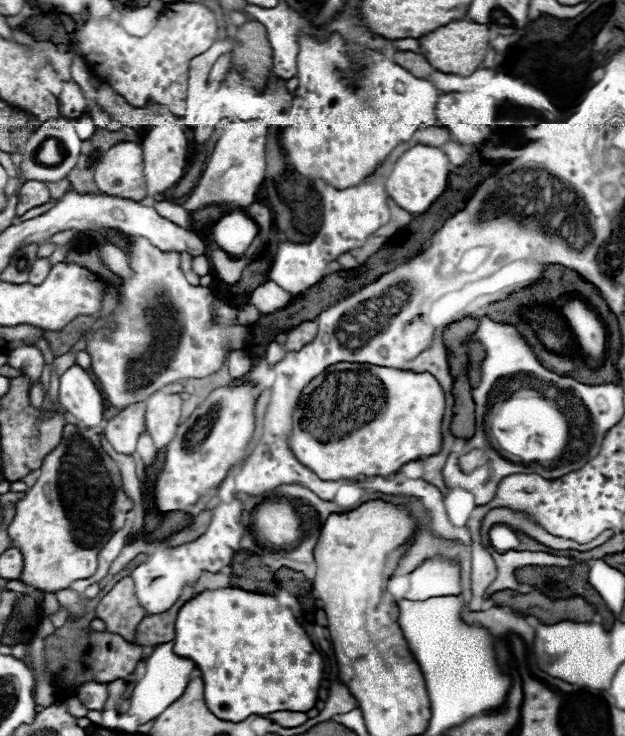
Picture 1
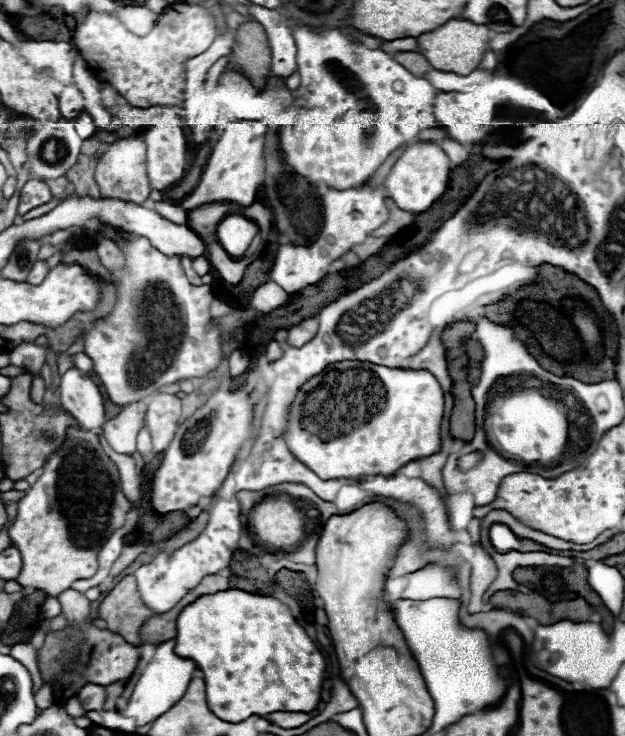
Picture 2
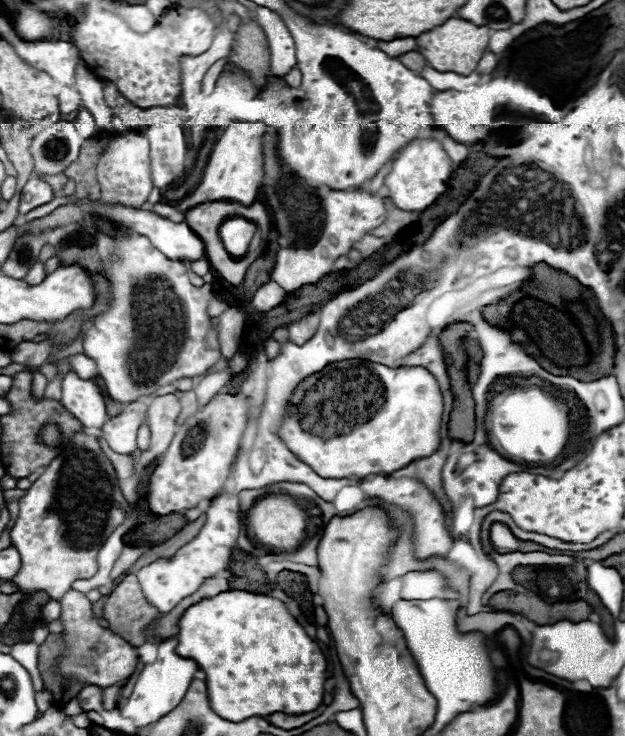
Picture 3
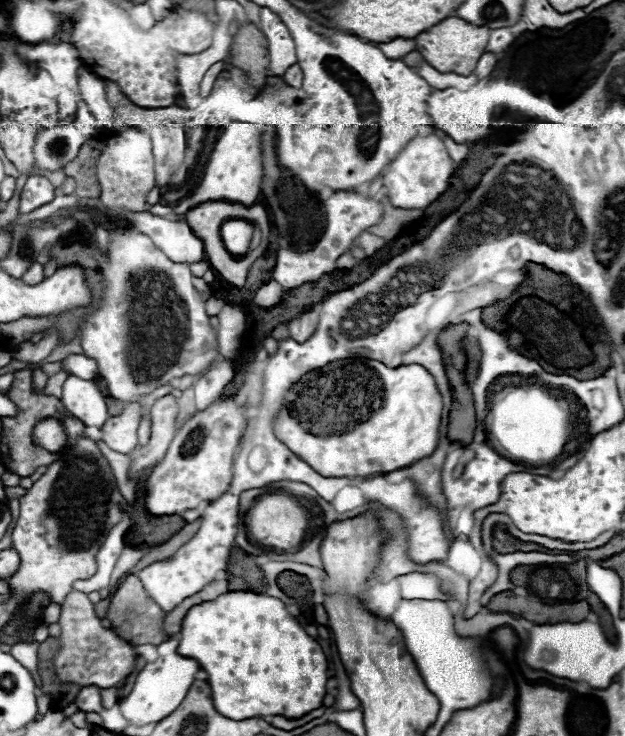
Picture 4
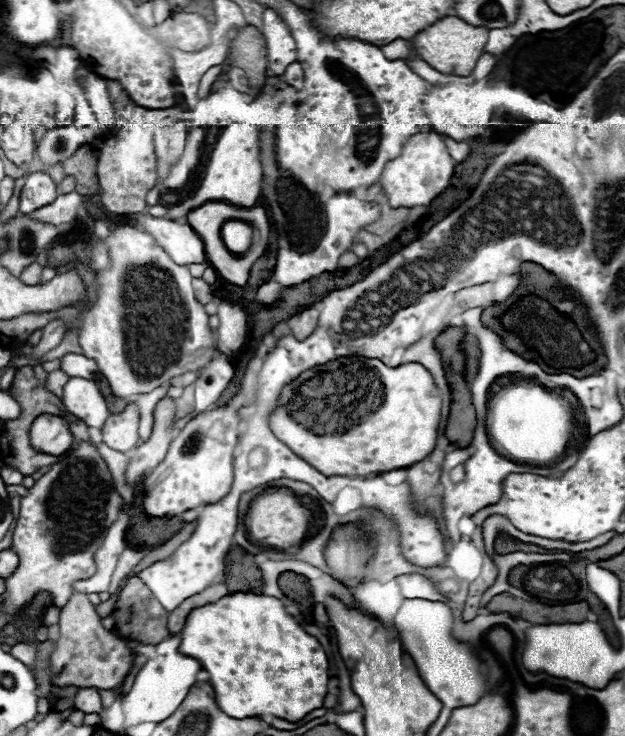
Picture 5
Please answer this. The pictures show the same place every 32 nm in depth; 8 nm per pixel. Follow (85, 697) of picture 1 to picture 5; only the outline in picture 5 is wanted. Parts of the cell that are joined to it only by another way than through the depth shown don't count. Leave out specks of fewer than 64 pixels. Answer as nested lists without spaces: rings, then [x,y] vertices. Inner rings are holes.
[[[80,688],[74,696],[74,708],[82,710],[84,714],[92,714],[92,712],[100,712],[102,704],[100,704],[100,694],[96,688]]]

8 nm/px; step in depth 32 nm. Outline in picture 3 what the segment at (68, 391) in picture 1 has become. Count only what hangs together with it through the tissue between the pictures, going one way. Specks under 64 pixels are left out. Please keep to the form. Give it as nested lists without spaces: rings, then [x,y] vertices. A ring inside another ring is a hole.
[[[66,372],[62,380],[62,406],[76,416],[84,428],[102,428],[108,420],[104,396],[92,380],[82,380],[74,372]]]

